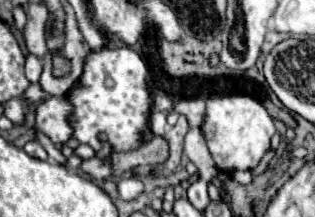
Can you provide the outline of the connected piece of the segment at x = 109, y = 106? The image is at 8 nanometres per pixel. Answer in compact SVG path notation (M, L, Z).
M104 48L102 52L90 52L84 64L82 86L72 90L68 96L74 104L72 126L74 138L82 144L90 144L94 150L100 150L104 144L110 144L114 150L134 150L142 144L142 134L148 130L150 116L150 90L148 90L148 68L144 60L132 48Z

